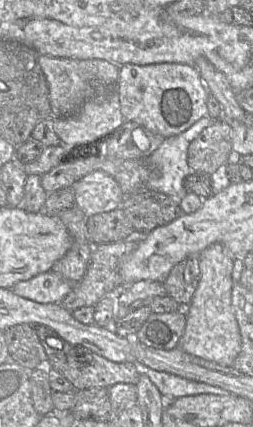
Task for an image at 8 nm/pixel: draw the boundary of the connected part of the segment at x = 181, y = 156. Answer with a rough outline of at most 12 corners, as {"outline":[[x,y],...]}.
{"outline":[[204,116],[166,138],[144,160],[143,190],[177,201],[193,173],[189,144],[213,119]]}

